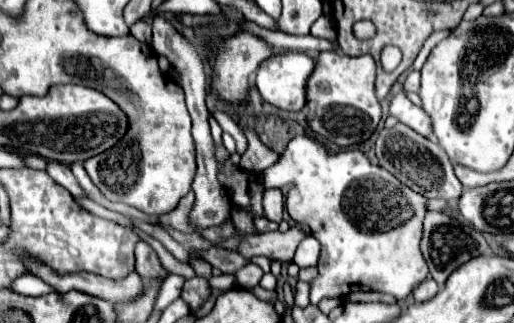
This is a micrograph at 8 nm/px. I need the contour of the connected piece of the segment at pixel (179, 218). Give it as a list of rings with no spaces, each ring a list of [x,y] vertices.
[[[189,191],[181,201],[179,201],[179,205],[171,211],[171,213],[167,213],[167,215],[163,215],[163,217],[159,217],[159,221],[163,223],[163,225],[171,225],[171,227],[175,227],[175,229],[179,229],[179,231],[185,231],[185,233],[191,233],[193,229],[189,227],[189,221],[187,221],[187,215],[189,215],[189,211],[191,211],[191,205],[193,205],[193,201],[195,201],[195,197],[193,197],[193,191]]]

